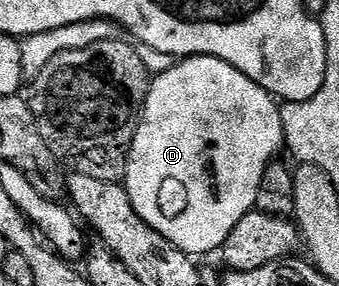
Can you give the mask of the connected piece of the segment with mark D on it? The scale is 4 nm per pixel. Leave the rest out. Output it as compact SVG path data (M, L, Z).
M188 56L179 59L164 74L153 77L150 82L150 89L146 95L146 101L142 107L142 115L138 118L138 129L134 135L134 141L130 147L130 156L126 160L126 178L124 187L128 198L132 198L132 206L152 230L164 234L168 242L172 242L181 251L191 258L199 258L205 252L217 253L222 247L222 243L232 234L235 226L242 219L255 211L258 203L258 191L264 178L264 170L269 164L275 163L278 151L283 151L286 143L284 126L282 125L282 109L279 101L271 96L257 84L252 82L240 70L236 70L228 62L224 62L215 56Z

